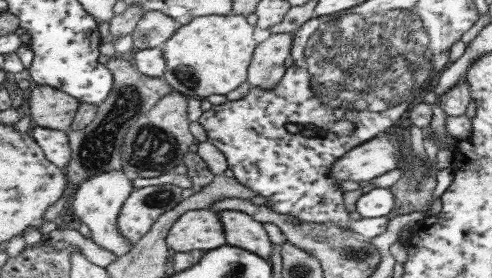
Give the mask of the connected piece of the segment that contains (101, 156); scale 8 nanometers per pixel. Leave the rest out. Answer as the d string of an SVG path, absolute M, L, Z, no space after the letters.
M116 55L108 59L105 65L112 73L110 94L106 96L106 100L100 102L92 120L84 128L65 132L71 149L71 158L62 171L68 184L62 197L44 212L42 217L44 221L57 221L61 217L64 206L68 206L68 202L72 200L78 184L98 174L121 170L122 135L135 119L150 110L160 97L174 92L173 88L161 77L152 78L140 74L129 56Z

